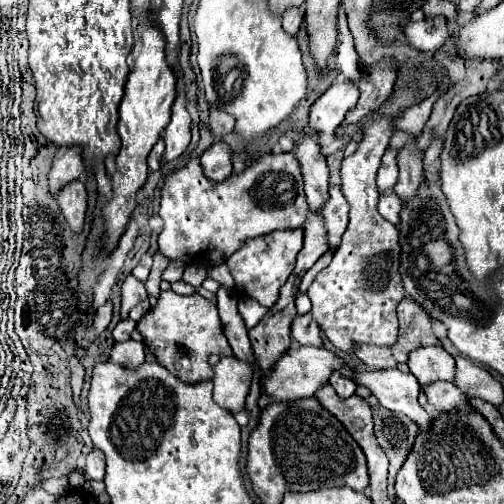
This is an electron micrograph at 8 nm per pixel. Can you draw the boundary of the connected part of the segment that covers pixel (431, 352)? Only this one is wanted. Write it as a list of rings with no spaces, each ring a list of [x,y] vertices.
[[[442,346],[418,348],[416,352],[410,352],[408,368],[422,388],[438,380],[454,380],[454,358]]]

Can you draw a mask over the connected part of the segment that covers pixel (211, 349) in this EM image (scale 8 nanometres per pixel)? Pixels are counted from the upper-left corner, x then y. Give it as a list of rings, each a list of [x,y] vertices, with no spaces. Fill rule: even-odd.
[[[172,290],[160,294],[158,304],[150,308],[150,312],[138,322],[138,332],[142,334],[144,342],[156,354],[156,360],[172,370],[184,382],[200,382],[204,378],[212,378],[214,372],[208,364],[210,354],[232,354],[232,348],[224,336],[216,302],[192,294],[180,296]]]

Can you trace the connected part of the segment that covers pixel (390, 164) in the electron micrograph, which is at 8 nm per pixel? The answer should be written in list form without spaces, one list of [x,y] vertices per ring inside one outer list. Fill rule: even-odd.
[[[386,150],[386,154],[382,156],[382,164],[380,170],[376,174],[376,182],[378,182],[378,190],[384,192],[386,188],[392,188],[398,180],[398,164],[396,164],[396,150]]]

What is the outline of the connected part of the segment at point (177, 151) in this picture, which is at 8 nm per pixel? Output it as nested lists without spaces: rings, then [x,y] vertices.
[[[178,86],[178,98],[172,106],[172,120],[166,126],[162,138],[166,142],[166,152],[164,152],[164,160],[172,162],[176,160],[190,144],[190,114],[184,108],[186,98],[184,98],[184,86]]]

